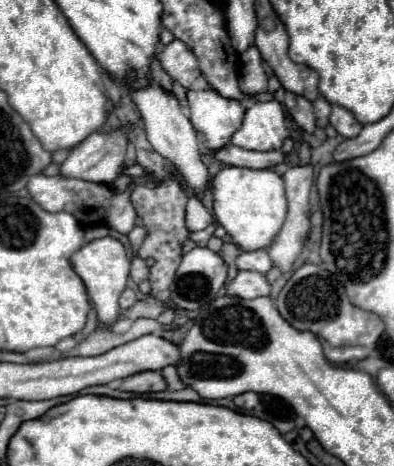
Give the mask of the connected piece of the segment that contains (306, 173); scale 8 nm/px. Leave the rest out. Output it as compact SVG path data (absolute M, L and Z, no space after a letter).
M310 164L292 166L282 178L288 196L288 216L268 254L282 272L288 272L292 262L298 258L310 230L308 196L314 182L314 168Z

